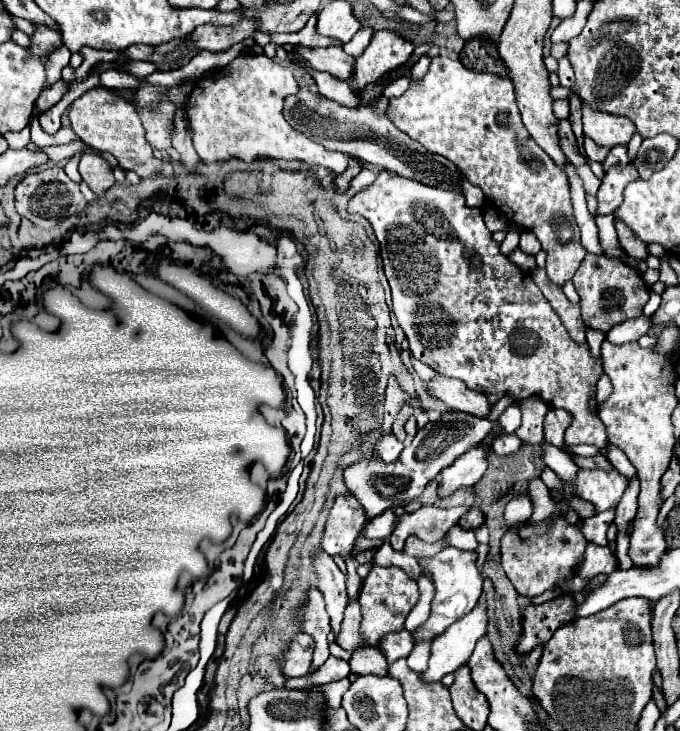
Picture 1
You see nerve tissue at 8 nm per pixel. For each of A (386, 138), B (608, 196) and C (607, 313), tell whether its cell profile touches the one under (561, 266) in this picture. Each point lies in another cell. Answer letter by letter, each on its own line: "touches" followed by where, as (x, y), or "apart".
A: touches (420, 143)
B: apart
C: touches (578, 266)

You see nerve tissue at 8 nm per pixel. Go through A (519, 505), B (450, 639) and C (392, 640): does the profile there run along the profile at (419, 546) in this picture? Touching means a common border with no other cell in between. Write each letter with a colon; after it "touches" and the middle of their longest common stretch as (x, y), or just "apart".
A: apart
B: apart
C: apart

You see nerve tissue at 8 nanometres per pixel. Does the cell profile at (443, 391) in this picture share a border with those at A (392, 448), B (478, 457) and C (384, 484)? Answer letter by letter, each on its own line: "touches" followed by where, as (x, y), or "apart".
A: apart
B: apart
C: touches (469, 413)

